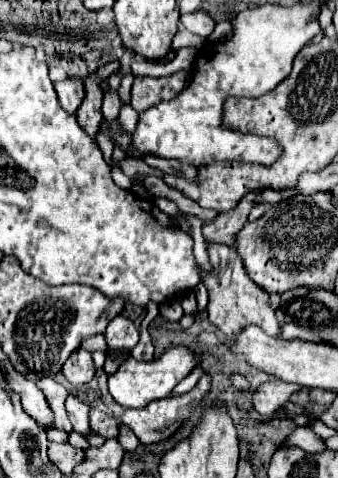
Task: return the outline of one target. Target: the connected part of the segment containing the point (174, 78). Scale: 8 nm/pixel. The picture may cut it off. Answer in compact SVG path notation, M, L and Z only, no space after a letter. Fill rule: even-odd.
M185 70L175 72L171 76L165 76L165 78L137 76L133 80L131 102L129 104L137 112L143 112L143 110L151 108L153 104L159 104L159 102L175 98L183 88L187 88L189 82L191 82L191 76Z

